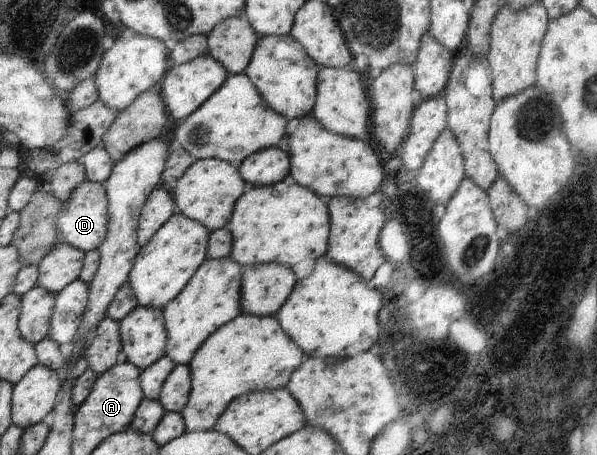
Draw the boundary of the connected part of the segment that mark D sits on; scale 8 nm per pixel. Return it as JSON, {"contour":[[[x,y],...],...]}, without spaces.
{"contour":[[[85,180],[72,193],[69,201],[64,202],[63,212],[58,218],[62,240],[85,253],[83,273],[80,280],[88,284],[94,281],[100,268],[99,248],[104,244],[109,231],[109,200],[107,187],[104,184]]]}

